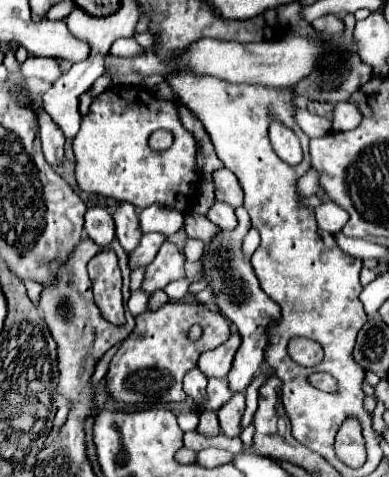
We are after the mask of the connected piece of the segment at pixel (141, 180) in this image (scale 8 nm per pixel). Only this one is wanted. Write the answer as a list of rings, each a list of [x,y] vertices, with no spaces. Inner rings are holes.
[[[112,86],[90,104],[90,112],[82,118],[72,148],[76,156],[76,180],[82,192],[130,202],[140,210],[160,204],[186,214],[198,202],[202,172],[196,166],[196,140],[192,132],[184,130],[178,106],[170,100],[160,100],[154,94],[146,98],[132,86]],[[158,128],[174,134],[170,150],[152,152],[148,148],[148,136]]]

